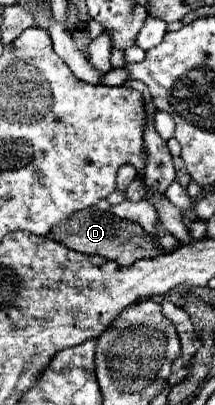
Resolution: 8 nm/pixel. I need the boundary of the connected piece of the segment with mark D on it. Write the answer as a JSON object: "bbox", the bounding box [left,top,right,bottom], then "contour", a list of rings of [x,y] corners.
{"bbox":[50,208,164,266],"contour":[[[92,208],[80,210],[72,216],[68,216],[66,220],[62,220],[52,232],[50,238],[54,238],[56,242],[66,244],[70,250],[82,252],[82,254],[100,254],[104,258],[110,258],[114,262],[118,262],[120,266],[128,266],[136,260],[142,258],[154,258],[154,256],[162,256],[164,252],[160,250],[158,240],[154,240],[148,232],[142,230],[142,226],[122,220],[110,212],[98,212]]]}

